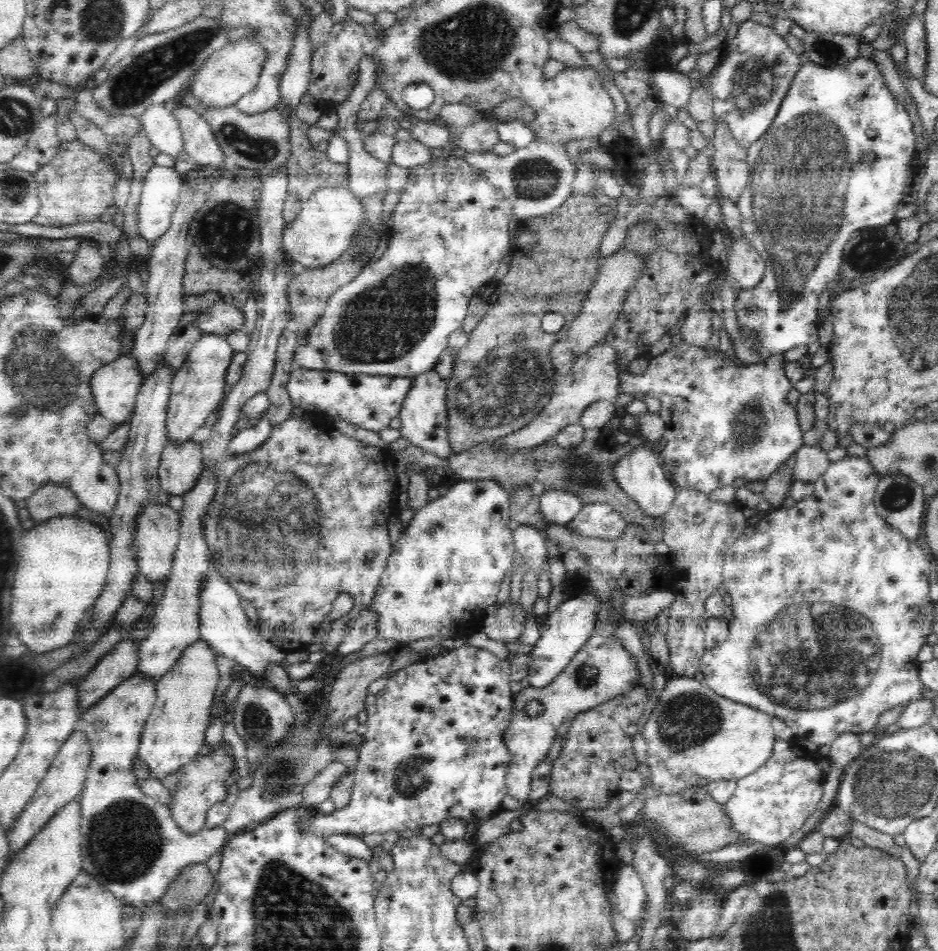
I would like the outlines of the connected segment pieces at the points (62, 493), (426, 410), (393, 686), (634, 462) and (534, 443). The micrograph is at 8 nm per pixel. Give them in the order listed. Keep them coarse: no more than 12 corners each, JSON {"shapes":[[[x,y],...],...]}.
{"shapes":[[[42,486],[26,500],[36,524],[76,516],[83,507],[68,487]],[[413,378],[400,409],[400,434],[445,459],[447,382]],[[469,644],[365,698],[350,803],[303,832],[475,825],[507,795],[511,666]],[[646,443],[616,462],[618,485],[650,519],[678,489]],[[607,340],[574,359],[526,426],[492,441],[500,451],[548,444],[592,402],[620,390]]]}

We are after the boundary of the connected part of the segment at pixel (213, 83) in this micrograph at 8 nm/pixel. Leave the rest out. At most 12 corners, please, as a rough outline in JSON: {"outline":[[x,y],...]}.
{"outline":[[249,37],[206,60],[188,89],[232,107],[256,86],[264,49]]}

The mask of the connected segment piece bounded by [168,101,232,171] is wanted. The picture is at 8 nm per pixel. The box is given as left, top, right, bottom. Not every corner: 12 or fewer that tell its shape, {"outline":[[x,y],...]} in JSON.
{"outline":[[168,102],[178,118],[189,159],[232,170],[209,122],[182,102]]}

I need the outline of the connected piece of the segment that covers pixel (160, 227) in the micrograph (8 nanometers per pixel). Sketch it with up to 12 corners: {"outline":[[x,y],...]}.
{"outline":[[174,167],[146,174],[138,228],[150,247],[170,228],[182,188]]}

